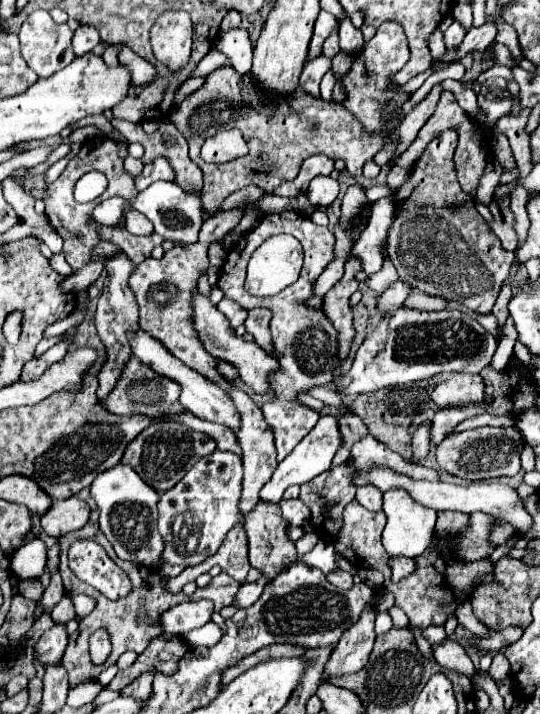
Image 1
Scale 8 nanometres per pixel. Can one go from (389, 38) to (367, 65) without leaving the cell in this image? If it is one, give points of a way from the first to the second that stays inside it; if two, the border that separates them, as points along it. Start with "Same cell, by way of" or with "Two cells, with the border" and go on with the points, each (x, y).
Same cell, by way of (385, 56)

